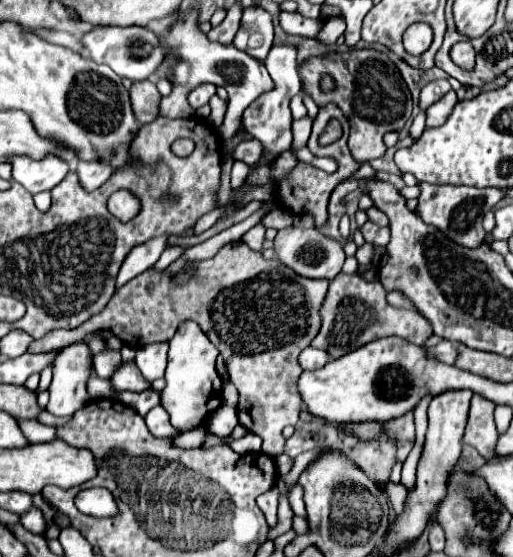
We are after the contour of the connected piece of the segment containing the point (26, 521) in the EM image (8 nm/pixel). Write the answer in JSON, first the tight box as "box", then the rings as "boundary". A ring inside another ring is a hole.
{"box":[21,507,49,535],"boundary":[[[31,507],[31,509],[21,517],[21,523],[23,523],[23,527],[25,527],[27,531],[37,533],[37,535],[43,535],[43,533],[47,531],[47,527],[49,527],[49,523],[47,523],[47,519],[45,519],[45,515],[43,515],[43,511],[41,511],[39,507]]]}

